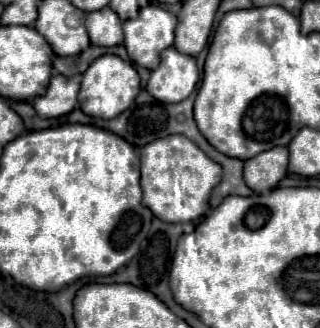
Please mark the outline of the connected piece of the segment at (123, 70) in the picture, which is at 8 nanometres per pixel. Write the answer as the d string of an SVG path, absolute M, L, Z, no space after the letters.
M103 55L103 57L95 59L89 65L89 69L83 73L79 105L81 105L81 111L91 117L113 119L131 107L131 103L135 101L139 91L141 91L141 85L139 85L139 75L137 75L135 67L117 55Z

